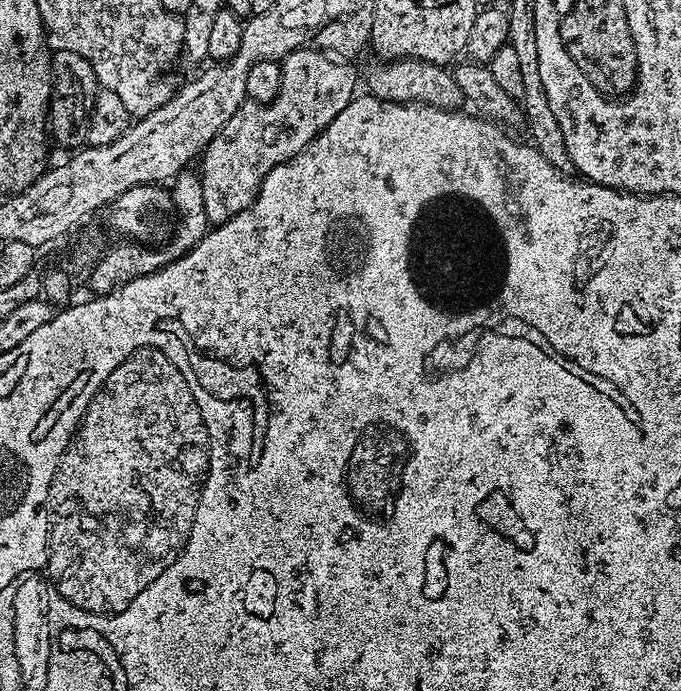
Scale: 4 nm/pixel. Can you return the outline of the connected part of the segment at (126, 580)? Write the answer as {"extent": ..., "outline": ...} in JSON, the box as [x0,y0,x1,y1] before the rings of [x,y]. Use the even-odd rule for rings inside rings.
{"extent":[52,350,208,620],"outline":[[[134,350],[134,354],[119,364],[100,387],[100,400],[92,404],[92,412],[88,412],[88,420],[84,420],[80,440],[76,440],[76,444],[72,444],[72,452],[64,456],[64,464],[60,464],[60,472],[56,472],[56,484],[52,484],[52,512],[56,512],[56,532],[52,532],[52,576],[60,580],[60,592],[68,596],[68,608],[76,608],[76,612],[84,612],[84,616],[96,616],[96,620],[117,620],[124,616],[124,612],[128,612],[128,608],[132,608],[132,604],[136,604],[136,600],[140,600],[140,596],[144,596],[144,592],[148,592],[148,588],[160,580],[160,575],[184,551],[207,474],[208,431],[182,370],[178,370],[178,366],[174,366],[174,362],[170,362],[162,350]]]}

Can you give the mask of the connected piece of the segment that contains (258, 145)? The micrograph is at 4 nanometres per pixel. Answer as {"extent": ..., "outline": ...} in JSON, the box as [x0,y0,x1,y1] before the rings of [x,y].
{"extent":[198,46,358,225],"outline":[[[305,46],[284,57],[280,65],[281,88],[272,101],[260,103],[252,99],[245,100],[234,118],[222,126],[222,130],[202,153],[204,165],[199,165],[198,171],[202,182],[202,202],[206,202],[209,225],[223,224],[230,217],[249,208],[256,200],[264,176],[270,174],[274,166],[293,160],[313,138],[326,130],[326,126],[330,126],[330,122],[334,122],[334,118],[338,118],[338,114],[342,114],[342,110],[346,110],[358,92],[356,72],[352,67],[351,63],[333,58],[315,47]]]}

